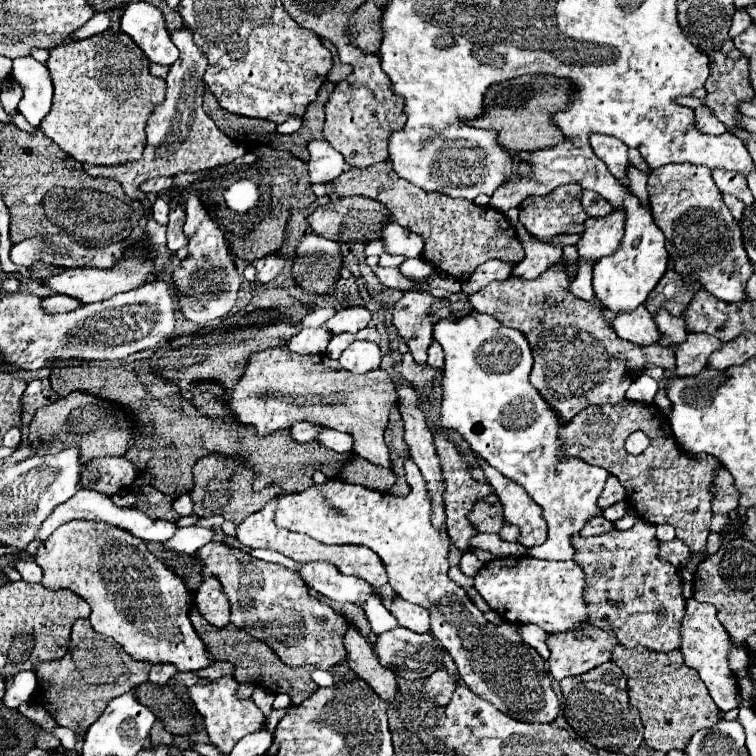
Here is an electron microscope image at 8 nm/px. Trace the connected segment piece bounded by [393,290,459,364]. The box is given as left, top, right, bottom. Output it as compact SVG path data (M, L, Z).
M407 290L403 298L395 304L393 310L393 326L399 336L407 342L409 352L419 364L427 360L427 348L433 342L433 326L437 320L457 320L459 316L453 312L453 304L447 302L439 310L431 312L435 304L441 304L443 298L435 298L429 292Z

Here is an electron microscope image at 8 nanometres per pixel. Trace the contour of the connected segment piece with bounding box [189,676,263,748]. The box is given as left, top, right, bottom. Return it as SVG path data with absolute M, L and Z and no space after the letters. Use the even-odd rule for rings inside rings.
M219 678L213 686L193 686L189 688L189 700L197 706L205 730L211 736L213 746L217 748L233 748L245 734L251 734L259 730L263 722L261 710L253 704L253 700L241 700L235 696L237 680L235 678Z

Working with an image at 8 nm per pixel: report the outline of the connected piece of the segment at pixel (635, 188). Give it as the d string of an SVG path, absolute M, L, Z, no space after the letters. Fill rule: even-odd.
M629 166L629 172L627 172L627 186L629 186L629 190L635 194L635 196L639 196L639 200L641 200L641 204L645 204L645 206L649 206L649 196L647 196L647 188L645 188L645 184L647 184L647 174L643 174L643 172L639 172L637 168L633 168L633 166Z

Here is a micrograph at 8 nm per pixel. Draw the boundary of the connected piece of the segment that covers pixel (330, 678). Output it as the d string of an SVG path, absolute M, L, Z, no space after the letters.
M315 670L311 674L311 678L319 684L319 686L333 686L335 684L335 676L331 670Z

